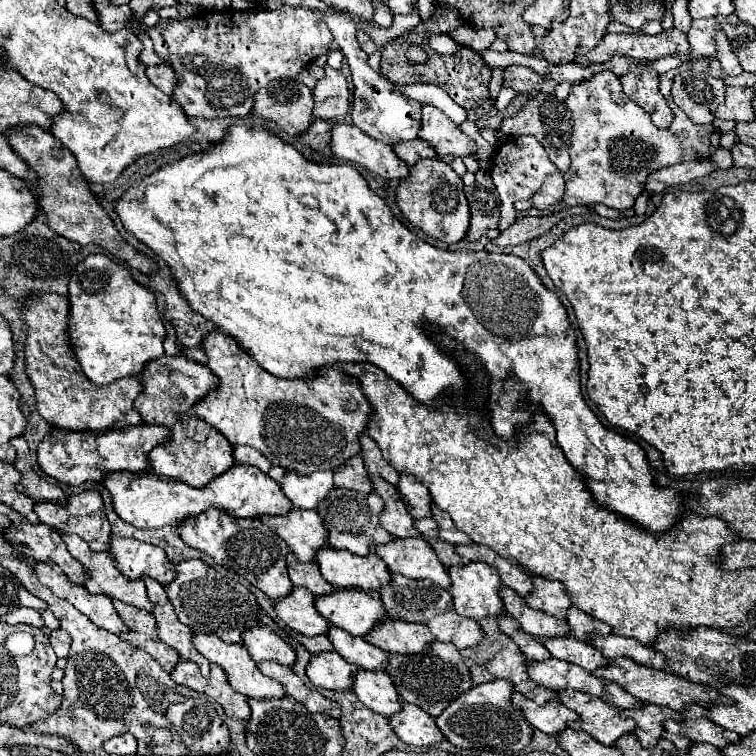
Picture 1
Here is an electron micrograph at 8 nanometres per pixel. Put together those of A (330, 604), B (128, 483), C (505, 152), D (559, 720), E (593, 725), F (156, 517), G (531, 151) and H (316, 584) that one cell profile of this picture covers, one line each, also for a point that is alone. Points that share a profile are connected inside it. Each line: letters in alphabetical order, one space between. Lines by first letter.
A
B F
C G
D
E
H

